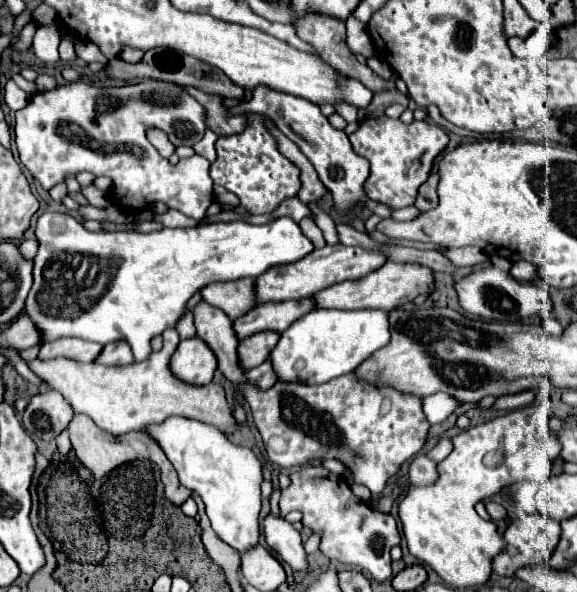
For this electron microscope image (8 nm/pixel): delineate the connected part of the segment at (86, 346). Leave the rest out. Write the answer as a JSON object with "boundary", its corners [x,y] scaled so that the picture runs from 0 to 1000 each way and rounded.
{"boundary":[[[113,569],[113,573],[99,573],[92,579],[75,579],[68,603],[71,606],[95,606],[95,603],[120,603],[130,610],[165,610],[168,600],[175,596],[179,583],[175,579],[161,579],[161,576],[147,576],[147,573],[133,573],[133,569]]]}

